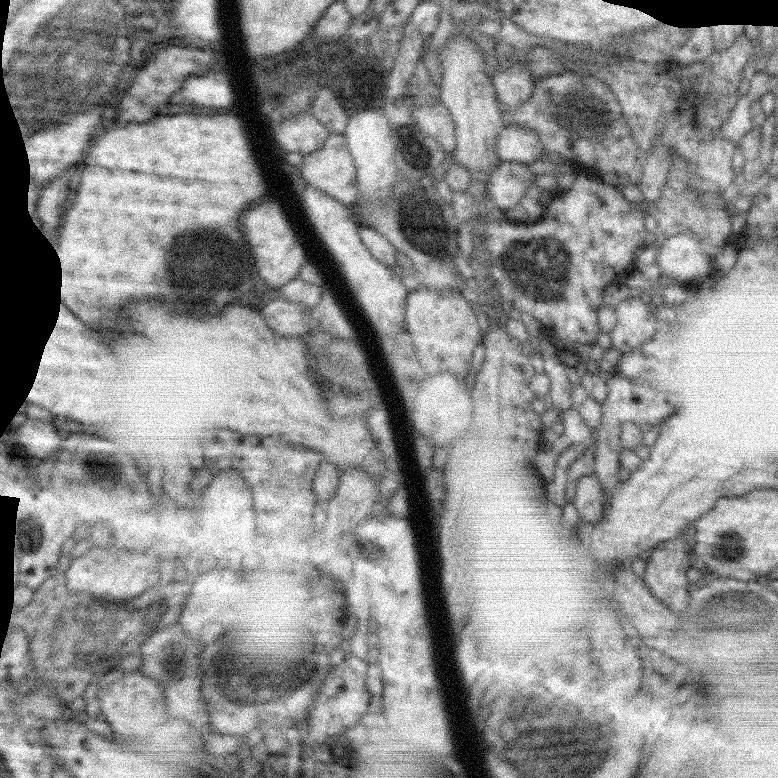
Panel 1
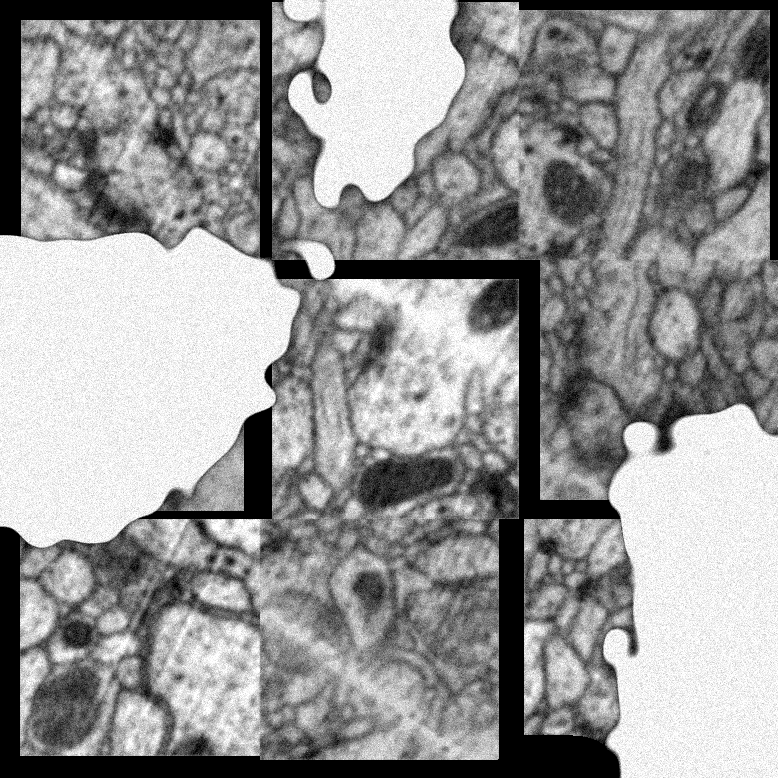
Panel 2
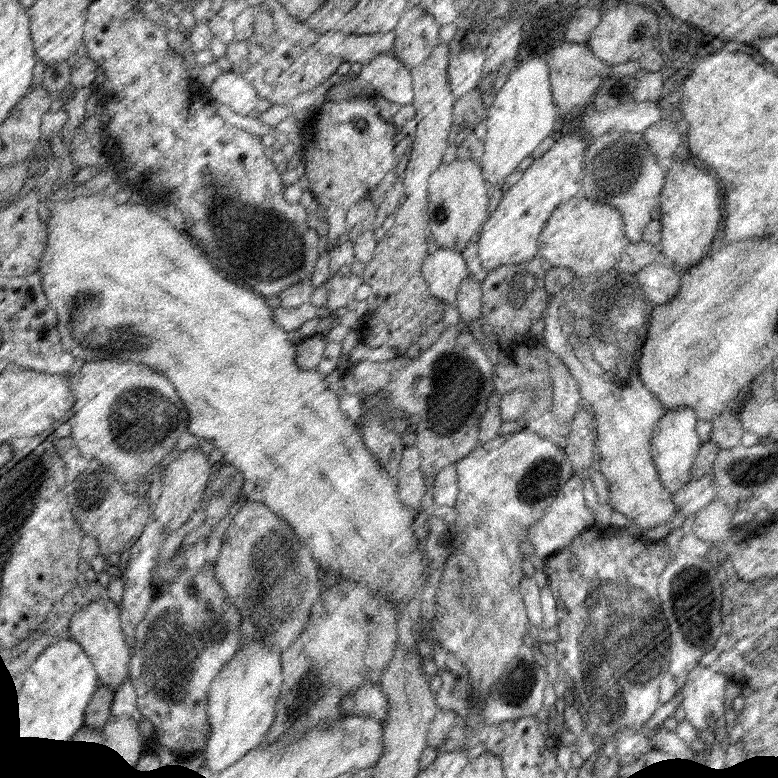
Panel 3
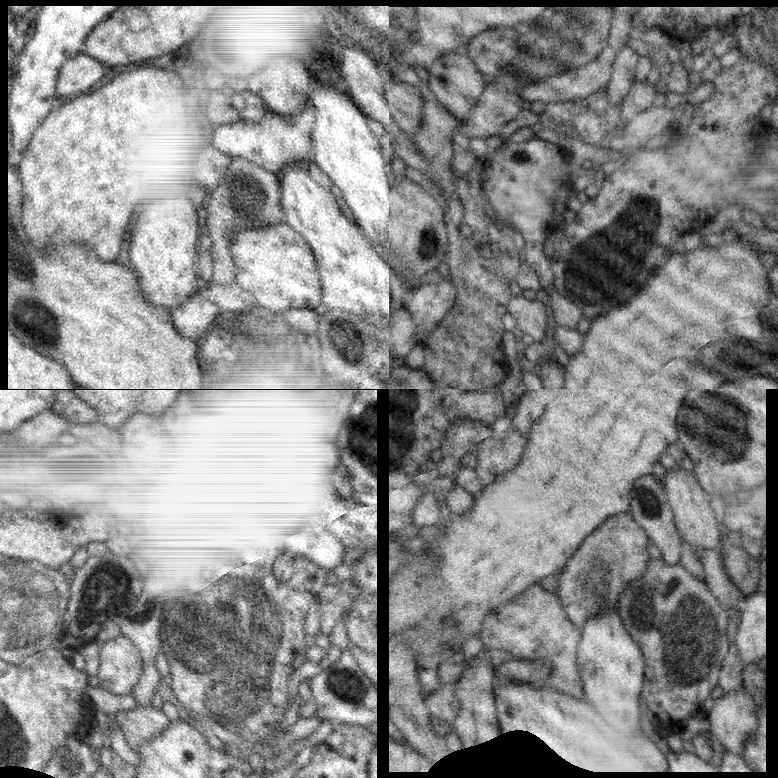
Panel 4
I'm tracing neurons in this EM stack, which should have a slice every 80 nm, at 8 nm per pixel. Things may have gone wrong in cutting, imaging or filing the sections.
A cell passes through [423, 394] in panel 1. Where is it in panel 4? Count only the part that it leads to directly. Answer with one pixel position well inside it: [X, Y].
[431, 304]

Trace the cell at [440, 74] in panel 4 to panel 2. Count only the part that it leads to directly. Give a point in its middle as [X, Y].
[615, 45]

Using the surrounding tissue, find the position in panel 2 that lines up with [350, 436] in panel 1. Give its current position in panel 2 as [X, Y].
[280, 169]

